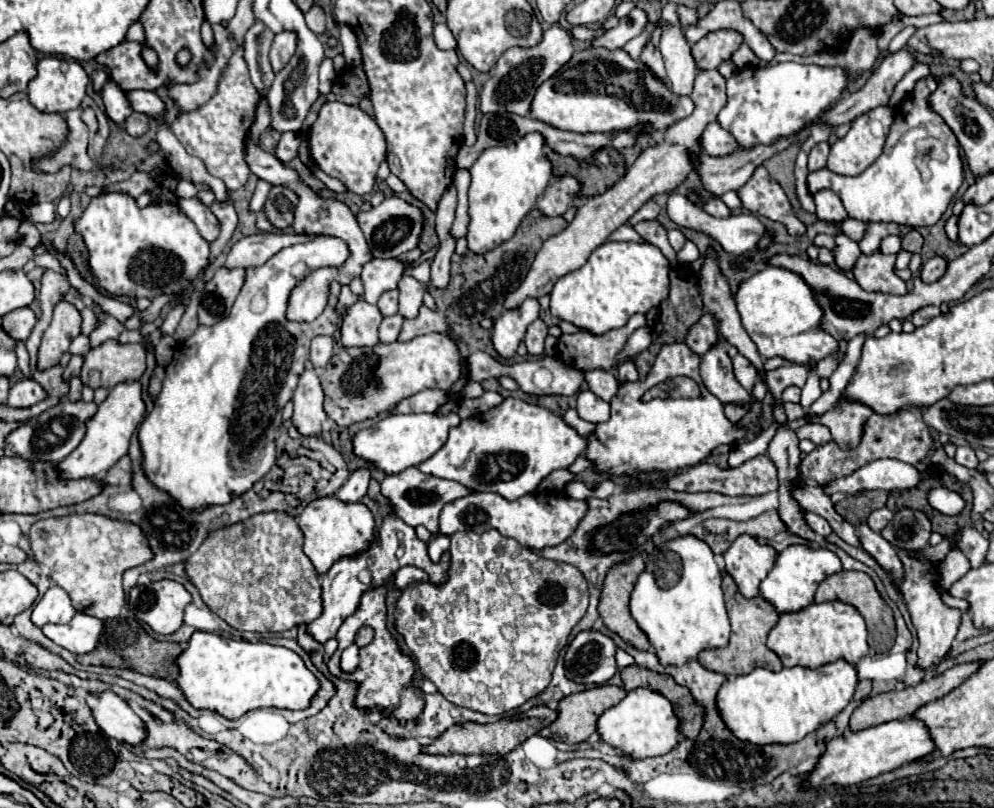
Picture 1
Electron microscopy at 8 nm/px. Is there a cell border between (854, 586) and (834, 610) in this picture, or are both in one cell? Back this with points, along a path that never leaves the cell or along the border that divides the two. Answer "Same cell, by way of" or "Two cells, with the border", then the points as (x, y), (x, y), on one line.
Two cells, with the border (814, 602), (826, 603), (839, 600), (853, 605), (865, 620), (870, 650)

